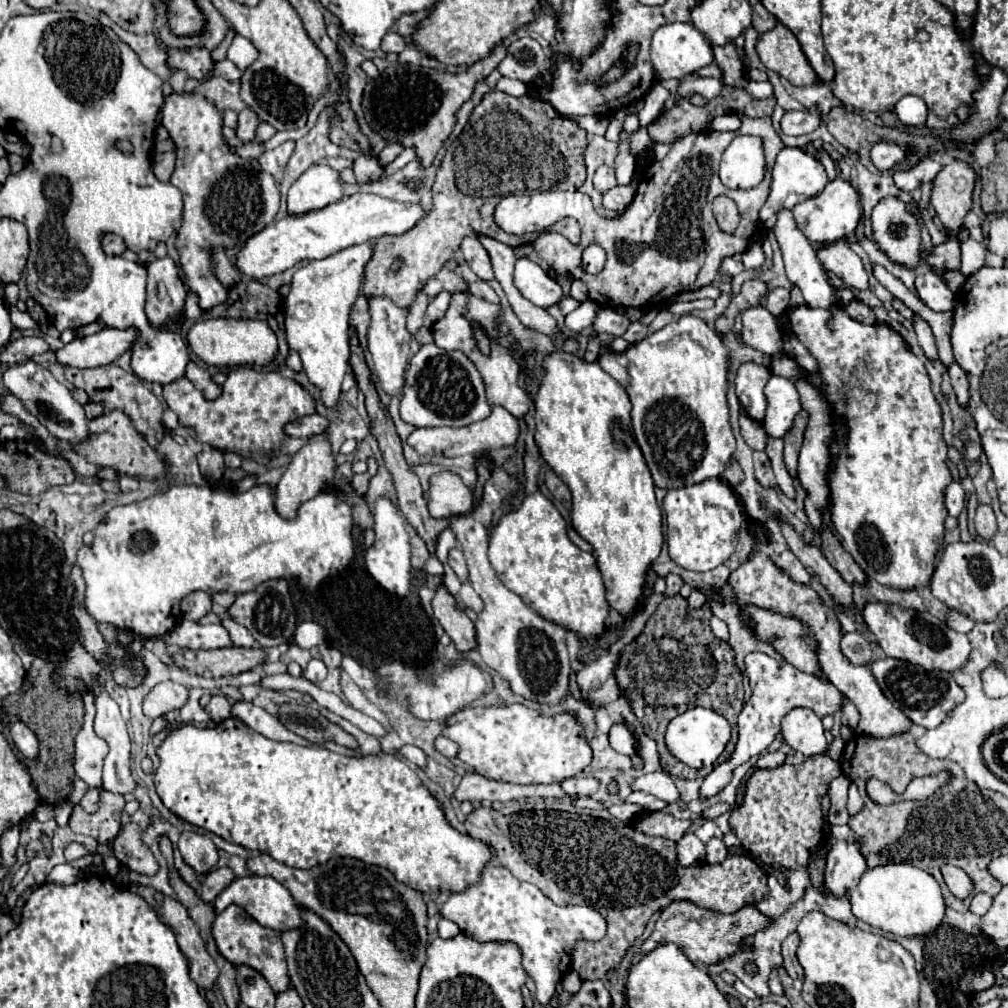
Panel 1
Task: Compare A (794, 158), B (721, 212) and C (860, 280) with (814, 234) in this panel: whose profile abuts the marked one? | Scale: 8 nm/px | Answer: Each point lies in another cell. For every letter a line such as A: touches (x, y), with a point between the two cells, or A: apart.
A: touches (811, 197)
B: apart
C: touches (833, 241)

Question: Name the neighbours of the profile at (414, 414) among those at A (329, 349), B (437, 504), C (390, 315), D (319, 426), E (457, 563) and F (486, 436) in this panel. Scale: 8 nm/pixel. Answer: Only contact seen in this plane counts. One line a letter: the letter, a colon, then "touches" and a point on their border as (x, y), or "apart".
A: apart
B: apart
C: touches (404, 375)
D: apart
E: apart
F: touches (456, 427)

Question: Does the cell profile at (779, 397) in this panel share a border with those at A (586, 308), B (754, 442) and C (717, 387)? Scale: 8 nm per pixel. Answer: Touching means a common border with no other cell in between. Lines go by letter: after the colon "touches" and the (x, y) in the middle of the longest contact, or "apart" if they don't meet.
A: apart
B: touches (764, 430)
C: apart

